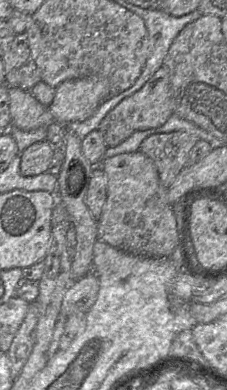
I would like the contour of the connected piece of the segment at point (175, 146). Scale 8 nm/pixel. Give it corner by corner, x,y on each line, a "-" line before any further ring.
186,132
154,134
141,142
138,151
154,162
161,185
168,188
186,166
189,153
198,140

